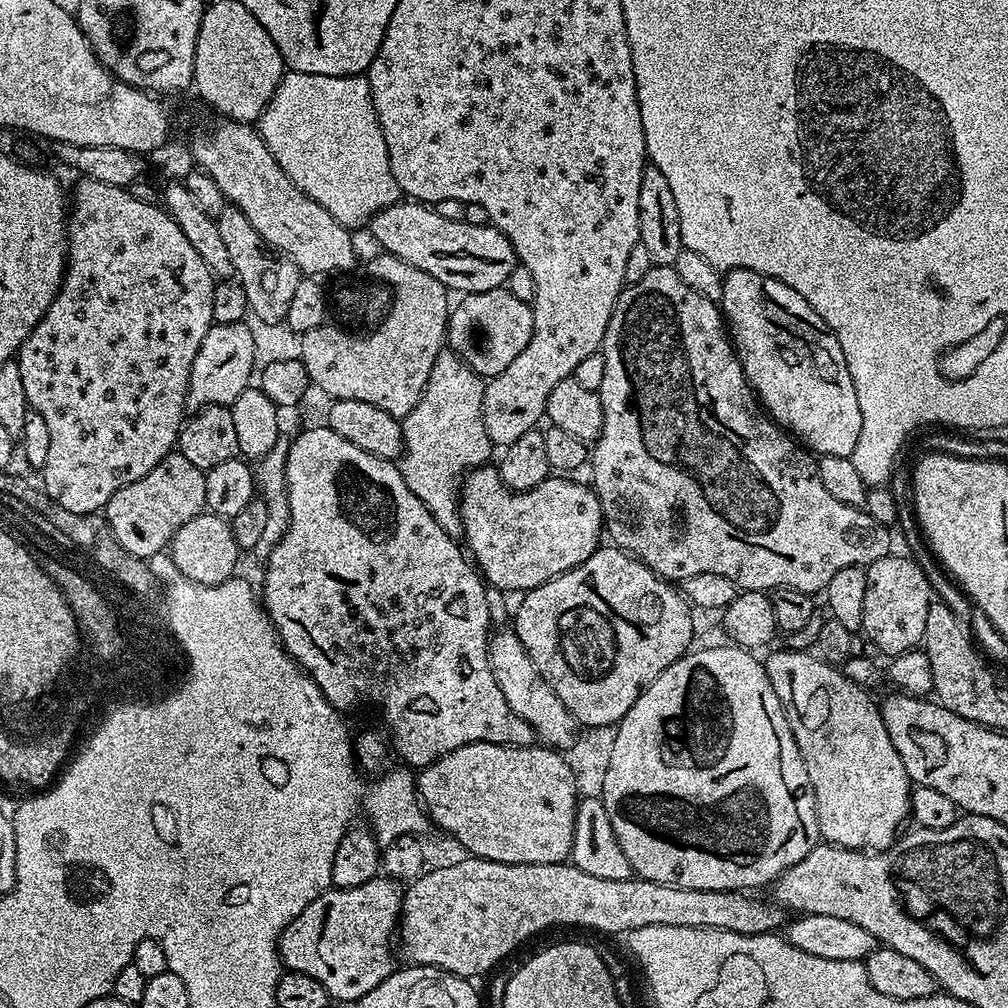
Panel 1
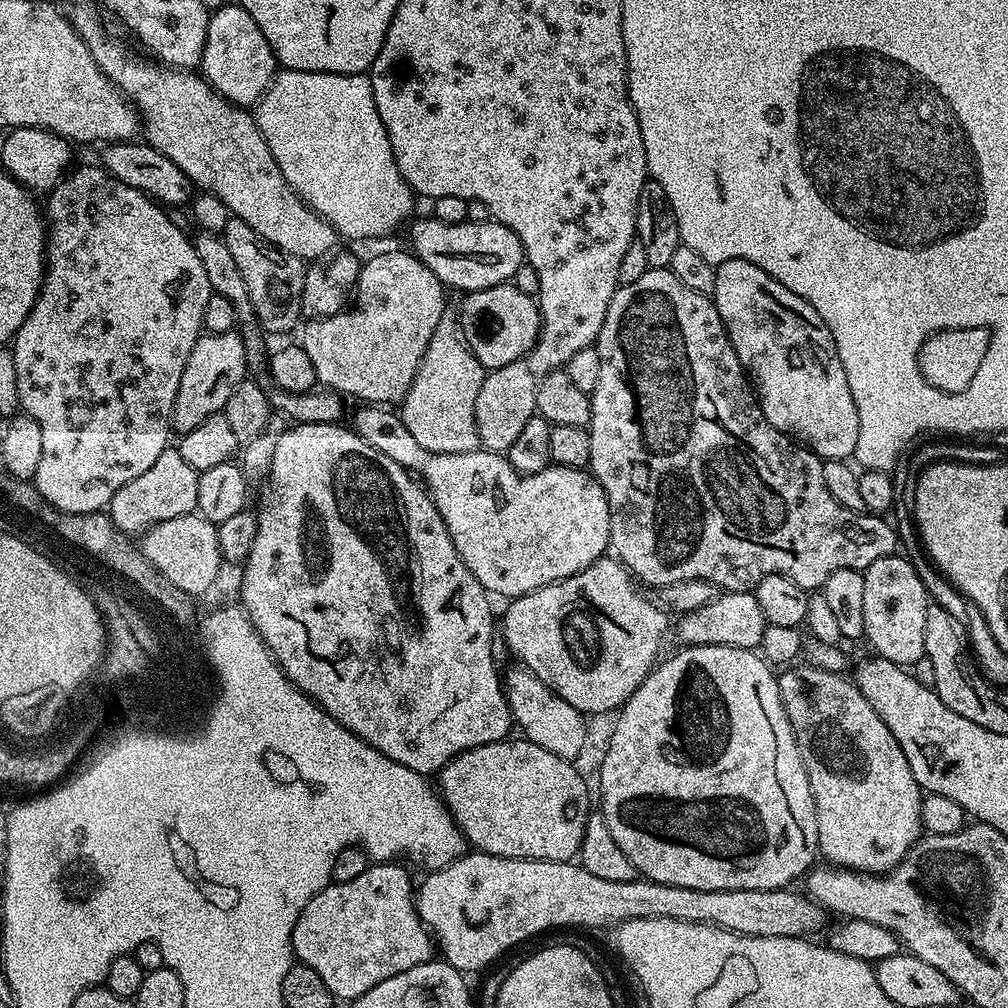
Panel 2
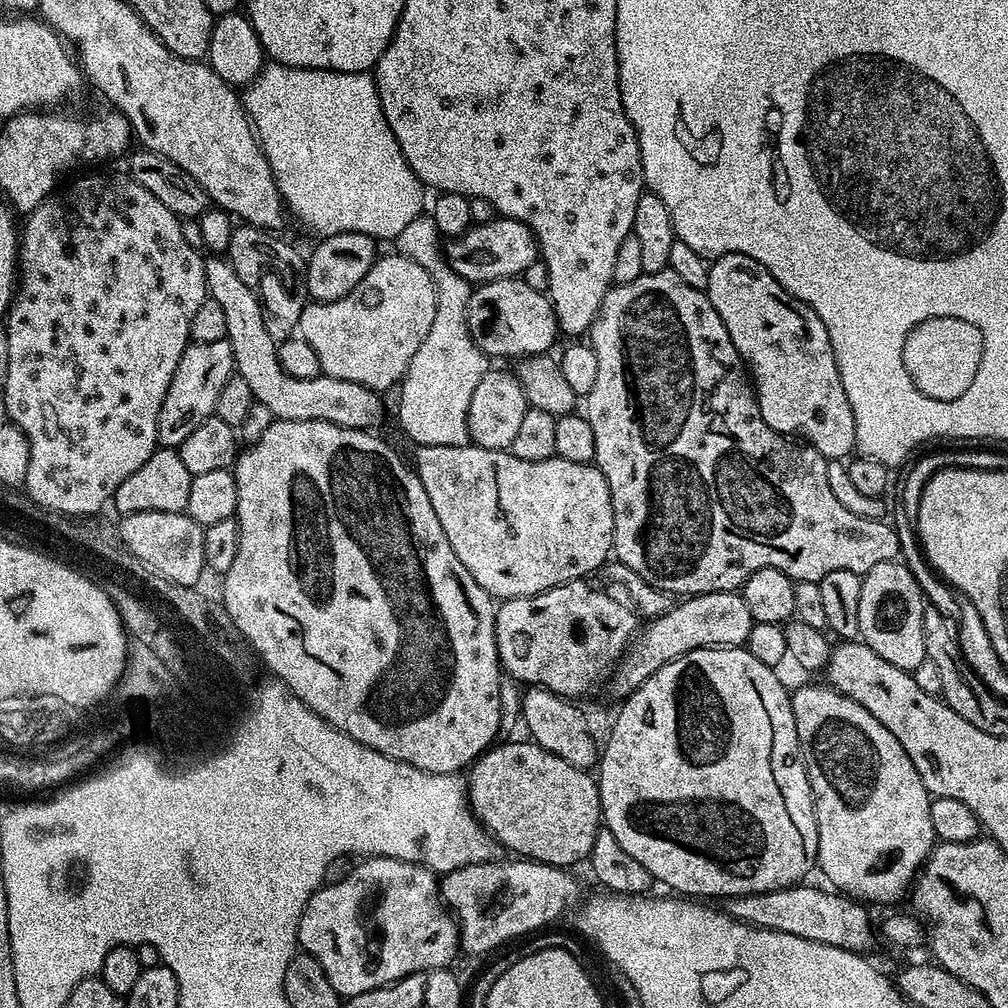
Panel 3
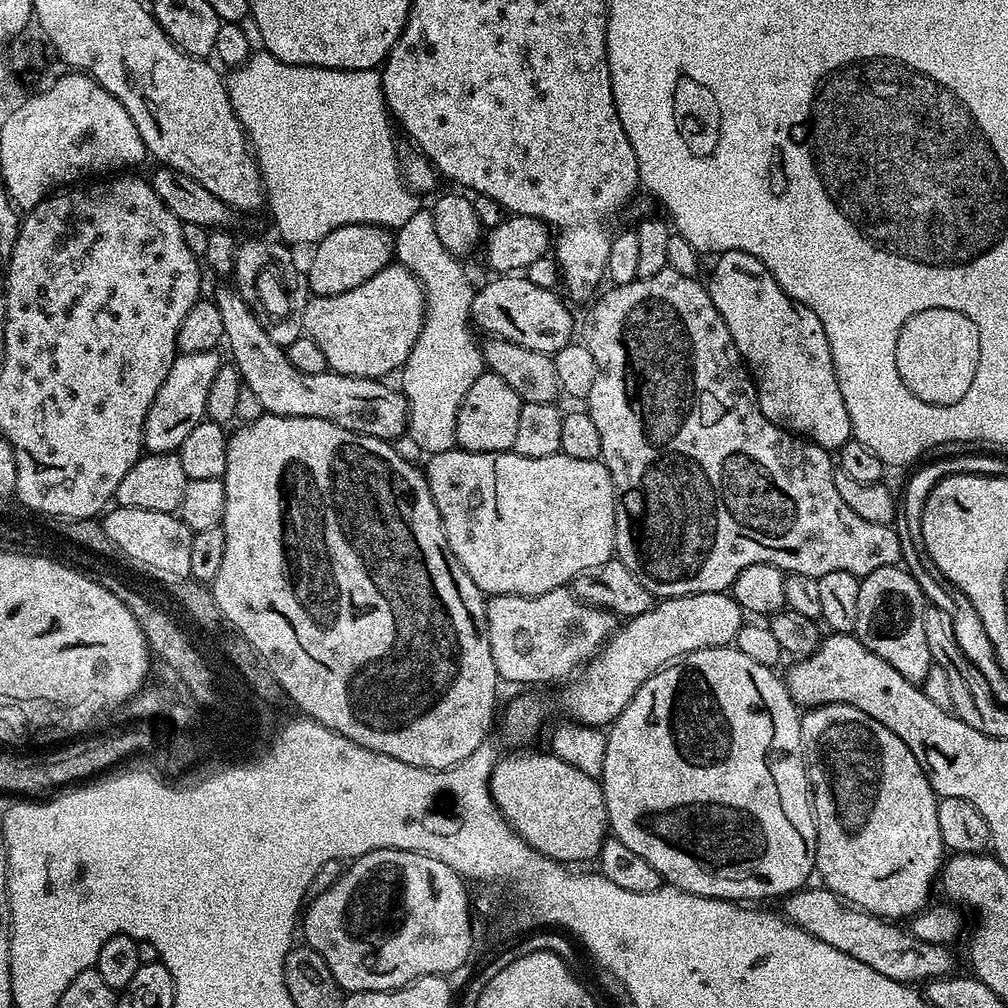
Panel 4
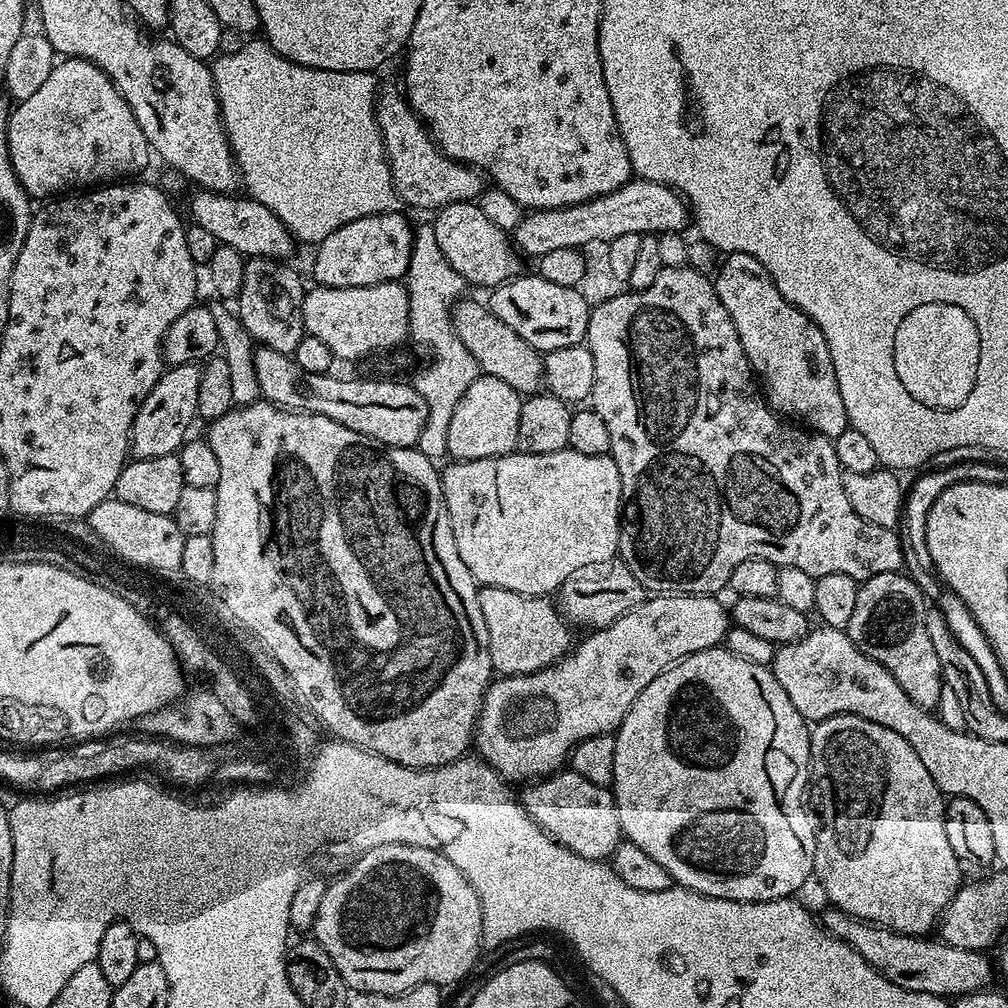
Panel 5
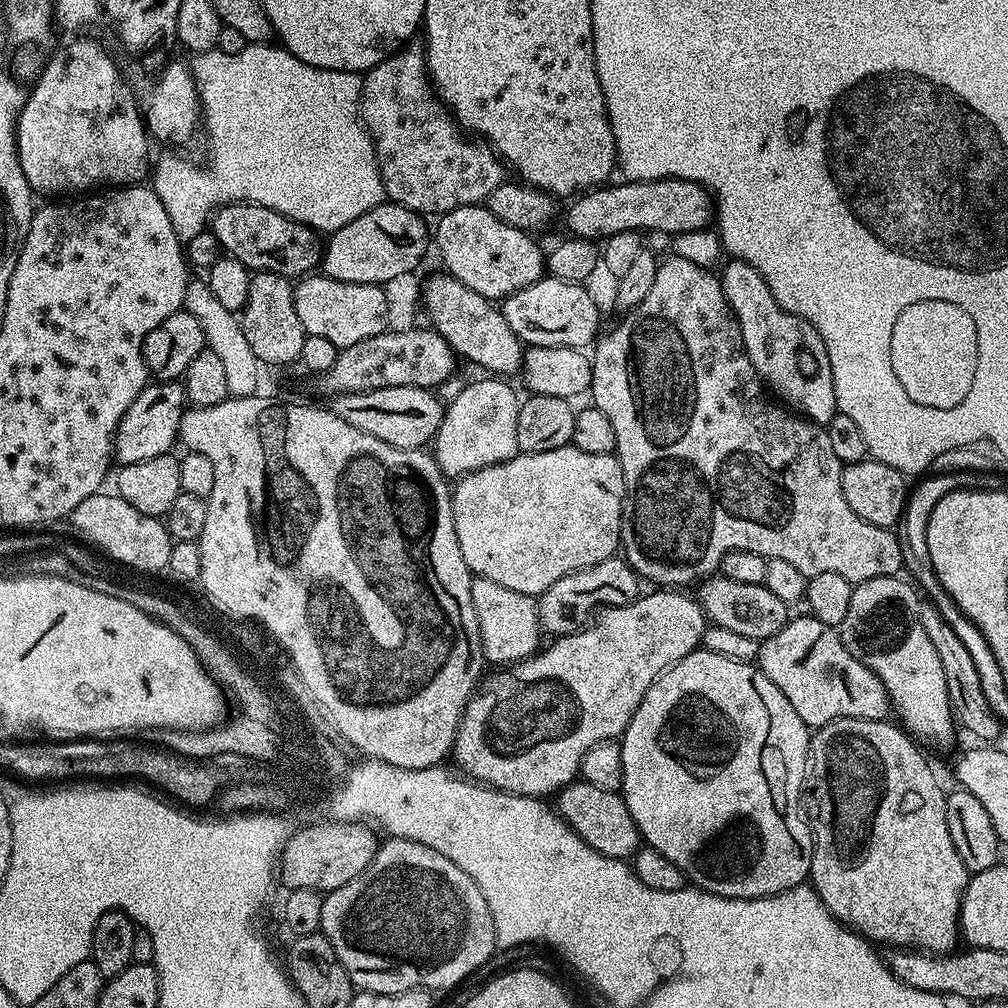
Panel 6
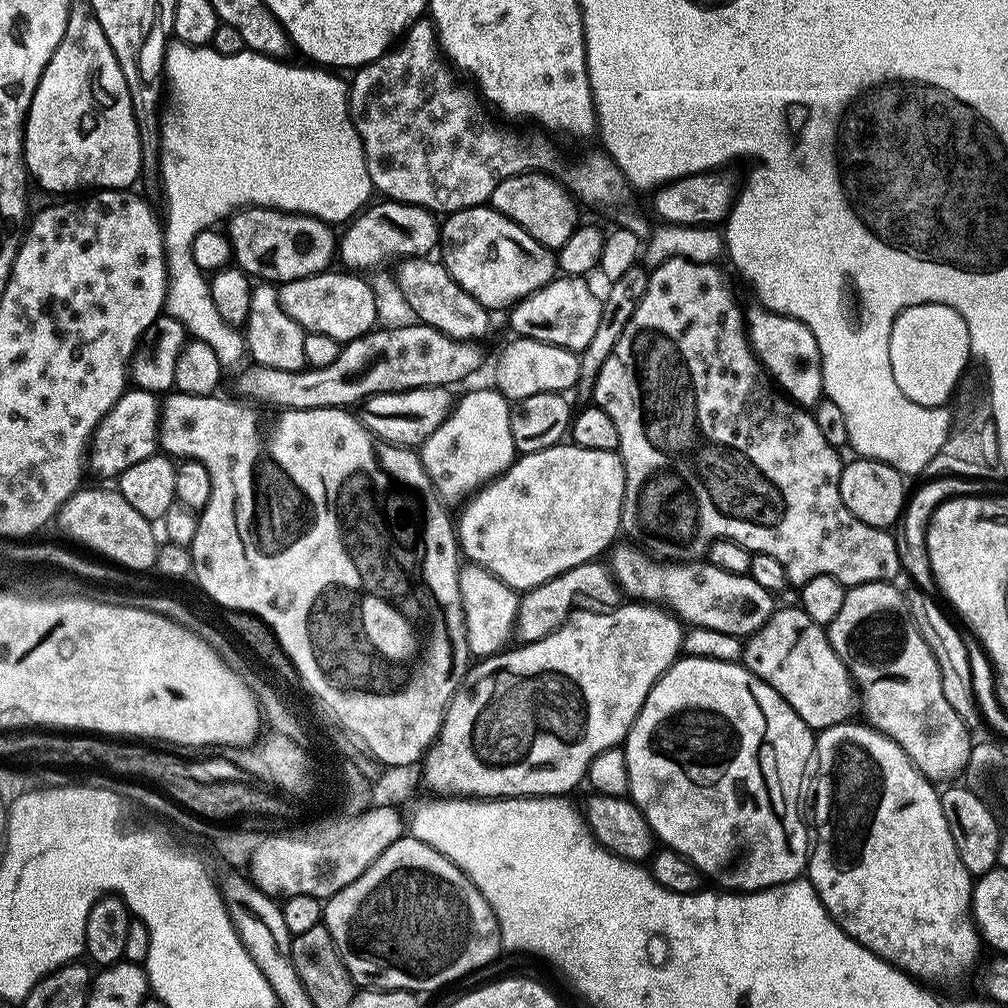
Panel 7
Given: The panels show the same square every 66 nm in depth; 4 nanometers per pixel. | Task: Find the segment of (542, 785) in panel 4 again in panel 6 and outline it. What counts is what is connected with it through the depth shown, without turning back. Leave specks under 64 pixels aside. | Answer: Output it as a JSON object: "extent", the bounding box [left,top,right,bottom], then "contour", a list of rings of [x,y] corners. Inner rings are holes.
{"extent":[554,782,641,861],"contour":[[[573,782],[561,788],[555,800],[554,808],[558,815],[564,819],[572,831],[578,834],[578,838],[582,838],[582,842],[598,850],[598,854],[615,860],[627,861],[635,856],[641,847],[640,831],[636,829],[634,818],[629,814],[620,792],[598,790],[598,786]]]}

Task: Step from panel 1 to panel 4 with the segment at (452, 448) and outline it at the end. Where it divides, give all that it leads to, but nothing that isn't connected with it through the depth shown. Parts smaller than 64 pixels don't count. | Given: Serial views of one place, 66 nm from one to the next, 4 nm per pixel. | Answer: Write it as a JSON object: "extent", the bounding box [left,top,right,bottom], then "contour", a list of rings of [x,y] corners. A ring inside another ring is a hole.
{"extent":[394,211,486,454],"contour":[[[431,211],[415,212],[394,232],[394,256],[399,264],[418,278],[424,291],[424,321],[414,350],[399,369],[399,391],[408,399],[407,435],[424,454],[445,452],[457,447],[458,410],[470,394],[470,386],[486,371],[481,345],[472,337],[472,303],[477,285],[472,284],[461,261],[442,246]]]}

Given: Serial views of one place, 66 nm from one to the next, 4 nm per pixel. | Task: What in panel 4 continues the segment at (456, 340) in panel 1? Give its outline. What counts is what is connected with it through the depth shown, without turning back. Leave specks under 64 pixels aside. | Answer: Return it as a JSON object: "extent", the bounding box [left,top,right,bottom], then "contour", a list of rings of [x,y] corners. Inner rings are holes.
{"extent":[471,274,573,354],"contour":[[[500,274],[489,284],[480,284],[476,290],[476,297],[472,303],[471,323],[477,329],[488,332],[493,337],[509,340],[515,344],[526,346],[530,350],[538,350],[539,352],[547,352],[554,354],[558,350],[562,350],[567,344],[573,343],[572,336],[572,312],[564,305],[564,300],[559,295],[559,291],[551,288],[543,288],[542,286],[534,286],[534,282],[530,282],[527,275],[524,274]]]}

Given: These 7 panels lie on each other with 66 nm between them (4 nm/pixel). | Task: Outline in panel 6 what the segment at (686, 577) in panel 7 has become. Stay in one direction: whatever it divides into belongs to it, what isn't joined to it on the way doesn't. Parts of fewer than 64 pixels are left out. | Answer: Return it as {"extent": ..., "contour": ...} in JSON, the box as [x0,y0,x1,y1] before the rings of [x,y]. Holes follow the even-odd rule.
{"extent":[698,574,790,641],"contour":[[[723,574],[713,575],[699,585],[700,593],[698,599],[700,608],[704,611],[705,617],[713,625],[725,627],[737,634],[744,634],[748,638],[757,641],[770,638],[782,630],[782,626],[790,619],[790,606],[770,594],[770,590],[763,584],[746,584],[728,580]]]}

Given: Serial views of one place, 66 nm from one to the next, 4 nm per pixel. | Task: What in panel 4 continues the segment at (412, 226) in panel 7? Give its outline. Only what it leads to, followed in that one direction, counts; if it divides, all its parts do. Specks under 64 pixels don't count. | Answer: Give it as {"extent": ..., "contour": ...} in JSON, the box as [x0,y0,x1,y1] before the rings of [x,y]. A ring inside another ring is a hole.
{"extent":[306,224,394,296],"contour":[[[347,224],[319,240],[311,249],[312,261],[306,264],[308,286],[312,296],[333,296],[354,286],[362,286],[378,270],[394,260],[394,240],[385,229],[375,224]]]}

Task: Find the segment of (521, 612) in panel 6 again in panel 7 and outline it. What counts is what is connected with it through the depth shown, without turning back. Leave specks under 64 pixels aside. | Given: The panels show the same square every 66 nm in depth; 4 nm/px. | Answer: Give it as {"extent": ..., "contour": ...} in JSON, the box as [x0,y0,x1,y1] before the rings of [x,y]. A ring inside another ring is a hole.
{"extent":[458,562,521,654],"contour":[[[471,562],[465,563],[458,578],[460,601],[464,607],[463,627],[468,627],[468,644],[472,648],[481,648],[481,653],[495,654],[509,647],[512,627],[517,627],[520,614],[521,597],[517,589],[503,584],[494,574]]]}

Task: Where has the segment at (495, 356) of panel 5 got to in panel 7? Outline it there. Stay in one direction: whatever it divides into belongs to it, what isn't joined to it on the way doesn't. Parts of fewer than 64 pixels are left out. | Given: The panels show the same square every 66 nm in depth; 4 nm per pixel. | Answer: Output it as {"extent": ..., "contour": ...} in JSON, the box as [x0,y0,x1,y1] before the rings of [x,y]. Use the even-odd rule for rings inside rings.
{"extent":[398,257,489,342],"contour":[[[409,257],[399,264],[398,285],[403,297],[410,304],[415,317],[440,333],[464,342],[480,342],[488,332],[489,309],[467,294],[452,278],[439,261],[425,257]]]}

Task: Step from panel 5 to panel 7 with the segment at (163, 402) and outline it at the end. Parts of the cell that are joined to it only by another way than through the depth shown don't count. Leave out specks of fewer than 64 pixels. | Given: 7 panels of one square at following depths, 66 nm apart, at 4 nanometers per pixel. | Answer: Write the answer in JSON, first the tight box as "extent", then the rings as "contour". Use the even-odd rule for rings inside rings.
{"extent":[90,387,162,478],"contour":[[[129,387],[104,416],[95,433],[90,446],[91,467],[93,464],[102,475],[118,478],[123,472],[130,470],[134,462],[142,462],[142,458],[157,455],[161,421],[162,404],[157,393],[148,392],[145,388]]]}

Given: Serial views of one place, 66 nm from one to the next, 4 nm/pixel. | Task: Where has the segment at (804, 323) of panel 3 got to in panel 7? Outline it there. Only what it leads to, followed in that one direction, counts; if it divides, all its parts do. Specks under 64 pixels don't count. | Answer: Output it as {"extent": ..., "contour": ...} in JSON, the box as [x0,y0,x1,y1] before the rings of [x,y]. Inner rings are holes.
{"extent":[746,306,824,406],"contour":[[[763,306],[755,307],[746,312],[746,335],[752,345],[752,353],[789,400],[801,406],[818,405],[824,396],[824,379],[814,334],[810,334],[808,327],[794,318],[769,312]]]}

